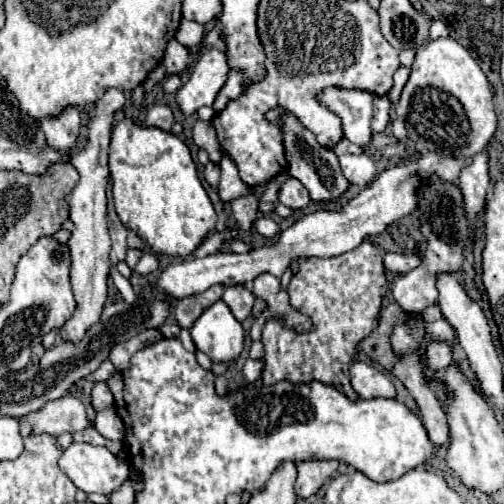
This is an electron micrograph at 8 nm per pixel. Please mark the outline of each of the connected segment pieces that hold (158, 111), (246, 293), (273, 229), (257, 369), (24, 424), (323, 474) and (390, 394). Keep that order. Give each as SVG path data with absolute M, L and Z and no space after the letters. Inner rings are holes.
M153 106L147 116L145 116L145 126L153 126L153 128L159 128L159 130L165 130L169 132L171 126L173 126L173 110L169 106Z
M229 286L225 288L225 294L223 294L223 302L229 306L231 314L243 322L249 314L251 314L251 306L255 302L255 296L251 294L251 290L247 290L245 286Z
M261 216L261 218L257 218L255 228L257 228L257 232L263 234L263 236L275 236L275 234L279 232L279 224L277 224L271 216Z
M247 358L245 366L243 366L243 378L247 382L255 382L255 380L259 380L261 372L263 372L263 362L261 360L253 360L253 358Z
M63 396L59 400L47 402L41 410L23 416L21 420L21 434L63 434L63 432L81 432L91 424L87 418L87 408L77 396Z
M305 460L297 464L297 482L295 494L297 498L309 498L315 494L339 468L337 460Z
M355 362L351 366L351 386L361 398L395 398L395 386L389 376L371 364Z

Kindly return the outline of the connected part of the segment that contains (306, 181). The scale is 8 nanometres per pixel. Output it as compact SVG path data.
M271 108L267 110L267 120L273 124L279 124L281 132L283 132L283 146L285 146L285 158L287 158L287 172L291 176L295 176L297 180L301 180L301 184L309 190L311 198L315 202L321 200L335 200L337 196L341 196L349 182L345 180L345 176L341 174L337 156L331 148L323 148L315 136L289 112L285 112L283 108Z

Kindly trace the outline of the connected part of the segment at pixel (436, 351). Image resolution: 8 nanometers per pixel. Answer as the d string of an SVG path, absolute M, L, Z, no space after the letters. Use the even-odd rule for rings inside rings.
M431 342L427 348L427 364L431 370L439 370L439 368L447 368L451 364L451 346L441 344L441 342Z

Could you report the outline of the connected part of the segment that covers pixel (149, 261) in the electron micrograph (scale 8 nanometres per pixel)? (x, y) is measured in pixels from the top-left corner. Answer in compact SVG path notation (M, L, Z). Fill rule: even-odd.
M144 253L134 268L134 272L146 276L159 269L159 261L154 253Z

